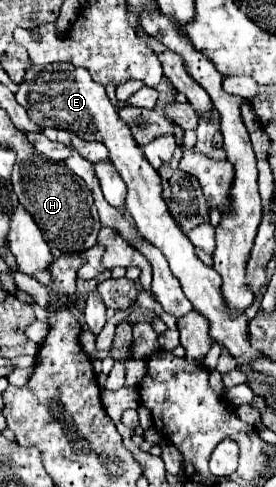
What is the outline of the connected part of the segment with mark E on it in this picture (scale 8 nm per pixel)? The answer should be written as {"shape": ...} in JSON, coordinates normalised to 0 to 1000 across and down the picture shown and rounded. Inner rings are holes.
{"shape":[[[185,129],[156,133],[156,150],[134,146],[134,133],[105,133],[91,146],[91,162],[69,175],[62,211],[83,216],[112,240],[149,265],[192,261],[192,265],[236,265],[293,285],[315,290],[366,290],[395,306],[395,326],[417,339],[424,355],[460,380],[460,409],[453,409],[453,433],[482,446],[496,474],[547,495],[612,536],[620,561],[649,573],[656,593],[670,610],[699,622],[707,639],[728,643],[757,659],[757,692],[801,708],[822,713],[822,721],[859,733],[859,741],[880,749],[880,741],[909,741],[909,733],[938,733],[924,717],[902,708],[902,655],[895,651],[822,651],[822,634],[808,626],[808,610],[793,610],[793,561],[779,561],[772,548],[721,536],[707,524],[699,499],[663,483],[663,474],[634,462],[627,446],[605,437],[605,421],[583,405],[583,368],[562,347],[533,335],[518,322],[504,298],[489,294],[467,257],[431,240],[417,216],[388,199],[388,187],[373,175],[344,170],[315,142],[257,133],[257,129]],[[583,425],[583,446],[554,446]]]}

